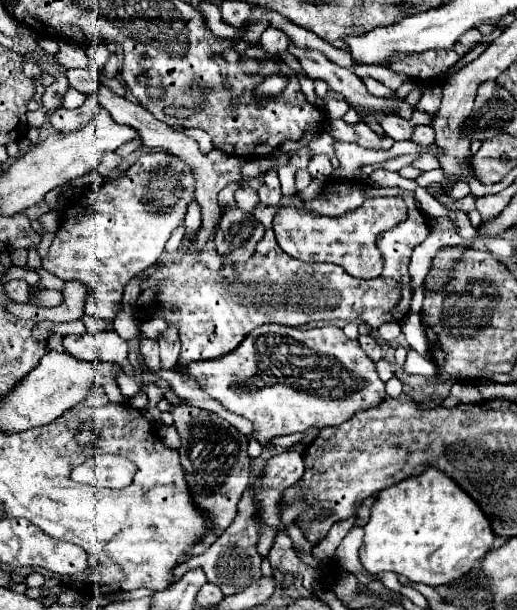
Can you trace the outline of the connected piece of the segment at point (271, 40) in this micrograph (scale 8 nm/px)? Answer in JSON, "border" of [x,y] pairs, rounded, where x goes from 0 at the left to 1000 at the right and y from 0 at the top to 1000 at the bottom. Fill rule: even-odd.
{"border":[[[516,44],[509,54],[505,54],[505,64],[501,64],[505,77],[524,87],[524,90],[540,90],[544,84],[555,84],[555,74],[559,74],[559,61],[532,48],[532,44]]]}

